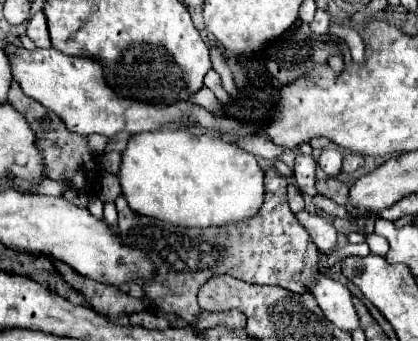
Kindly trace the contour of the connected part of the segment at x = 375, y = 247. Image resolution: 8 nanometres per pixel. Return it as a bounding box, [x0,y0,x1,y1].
[358,228,388,256]

